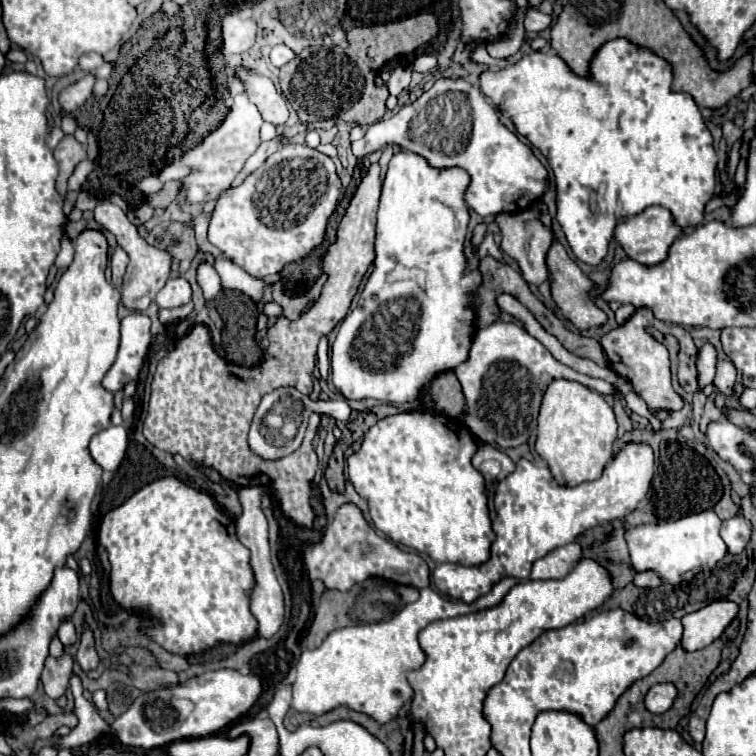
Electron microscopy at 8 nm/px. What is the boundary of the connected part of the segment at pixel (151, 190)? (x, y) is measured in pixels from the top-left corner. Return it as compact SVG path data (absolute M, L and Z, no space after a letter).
M147 176L147 178L143 178L143 180L139 180L137 182L137 188L143 192L143 194L157 194L157 192L161 192L161 188L163 188L163 184L161 184L161 180L157 178L157 176Z

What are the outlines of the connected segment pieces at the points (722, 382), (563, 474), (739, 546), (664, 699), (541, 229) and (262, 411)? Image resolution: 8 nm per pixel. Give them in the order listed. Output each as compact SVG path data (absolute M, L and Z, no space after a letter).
M719 360L719 362L717 362L717 374L715 374L713 384L715 384L723 394L729 396L731 390L733 390L735 378L737 378L737 370L735 370L733 362L731 362L731 360Z
M555 380L547 388L539 412L535 450L545 458L559 486L577 486L597 480L609 458L613 458L613 442L617 438L617 422L607 400L587 386L571 380Z
M733 516L733 518L723 520L721 538L725 540L727 552L731 556L741 554L749 542L749 538L751 538L751 522L743 516Z
M672 683L656 684L649 690L649 694L645 696L645 706L653 714L663 714L663 712L667 712L671 708L677 694L677 689Z
M535 208L531 212L521 212L521 214L499 214L495 218L499 230L501 230L501 236L503 236L503 242L501 242L501 248L505 254L509 254L511 258L515 258L519 262L519 268L523 272L523 278L529 282L529 284L541 284L549 278L549 272L547 272L547 264L545 264L545 256L547 256L547 250L549 246L553 244L555 240L555 234L551 228L547 228L543 222L541 222L541 212Z
M277 388L271 394L263 396L258 406L247 438L249 450L253 454L259 454L259 458L263 460L279 460L287 454L293 454L303 442L303 434L311 412L331 414L337 420L349 420L353 408L345 400L313 400L295 388Z

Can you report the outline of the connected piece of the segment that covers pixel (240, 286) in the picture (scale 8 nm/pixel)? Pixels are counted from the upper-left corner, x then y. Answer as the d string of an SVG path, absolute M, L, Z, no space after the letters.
M217 256L215 262L213 262L213 266L215 266L215 270L217 270L221 278L224 289L239 290L239 292L247 294L249 298L253 298L255 302L259 302L263 298L265 284L263 284L261 278L249 276L243 268L239 268L237 264L233 264L225 256Z

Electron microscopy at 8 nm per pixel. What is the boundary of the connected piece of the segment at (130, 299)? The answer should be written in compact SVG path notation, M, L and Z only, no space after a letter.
M99 202L93 210L95 214L95 222L111 232L115 238L117 238L117 244L129 254L131 262L127 266L127 274L123 278L123 286L121 286L121 296L123 296L123 304L129 308L129 310L137 310L137 312L143 312L147 310L147 306L151 304L151 300L155 300L157 292L165 286L165 282L169 280L171 276L171 264L173 264L173 256L163 250L163 248L157 248L157 246L149 246L137 232L137 228L127 220L125 212L111 204L111 202Z

